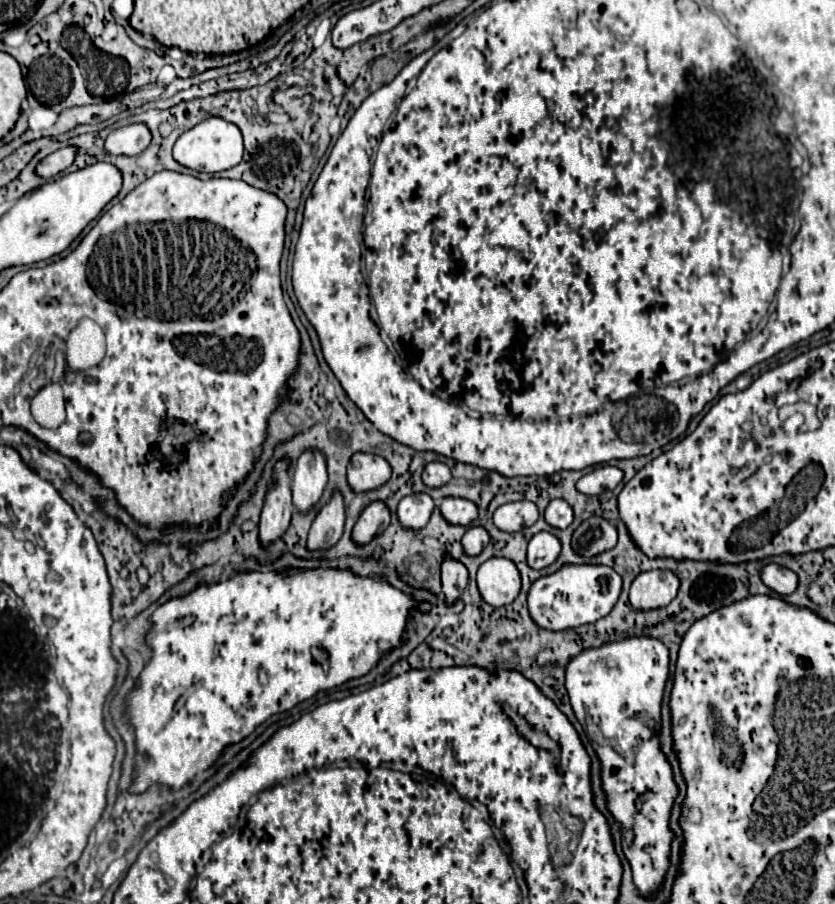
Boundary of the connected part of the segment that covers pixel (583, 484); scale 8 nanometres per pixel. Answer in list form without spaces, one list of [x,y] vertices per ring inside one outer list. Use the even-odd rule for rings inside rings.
[[[599,466],[593,472],[577,480],[577,490],[587,496],[597,496],[603,490],[613,490],[623,478],[623,472],[615,466]]]

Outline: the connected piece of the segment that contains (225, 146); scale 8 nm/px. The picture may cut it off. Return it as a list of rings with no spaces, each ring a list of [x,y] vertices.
[[[209,118],[179,136],[179,140],[173,146],[173,158],[181,166],[197,170],[197,172],[209,172],[209,174],[223,172],[223,170],[229,170],[241,162],[243,136],[235,124],[231,124],[223,118]]]

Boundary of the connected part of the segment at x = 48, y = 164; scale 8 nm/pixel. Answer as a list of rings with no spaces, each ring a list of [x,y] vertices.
[[[73,146],[59,148],[57,152],[49,154],[47,158],[43,158],[43,160],[35,166],[35,174],[41,176],[41,178],[53,178],[53,176],[61,174],[63,170],[67,170],[67,168],[73,164],[75,154],[77,154],[77,150],[75,150]]]

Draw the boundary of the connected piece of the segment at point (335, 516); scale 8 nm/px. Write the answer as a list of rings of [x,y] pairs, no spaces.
[[[333,494],[331,502],[313,520],[307,538],[307,550],[327,550],[339,542],[345,524],[345,508],[341,494]]]

